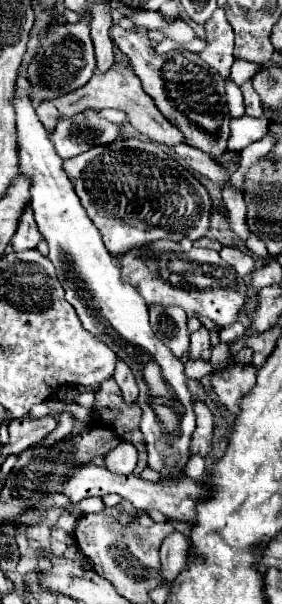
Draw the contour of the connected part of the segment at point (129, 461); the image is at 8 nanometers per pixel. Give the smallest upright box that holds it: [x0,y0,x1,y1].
[104,440,136,474]

